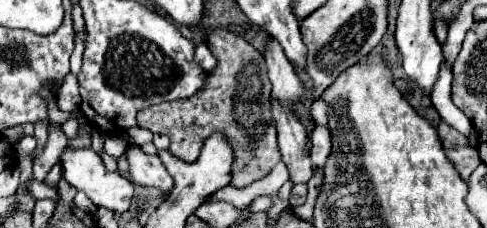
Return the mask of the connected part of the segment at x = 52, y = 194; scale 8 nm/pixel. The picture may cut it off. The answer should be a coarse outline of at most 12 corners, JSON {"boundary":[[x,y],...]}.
{"boundary":[[31,181],[31,195],[35,199],[61,201],[55,187]]}

